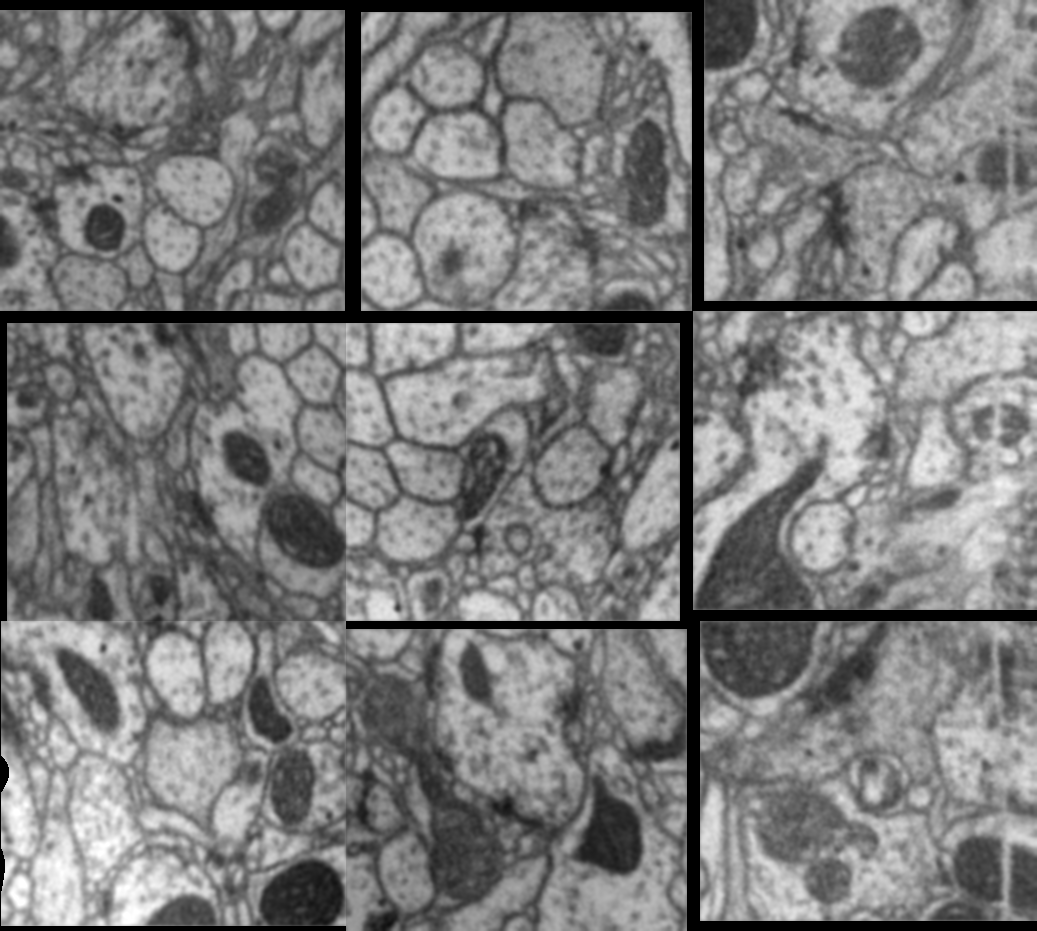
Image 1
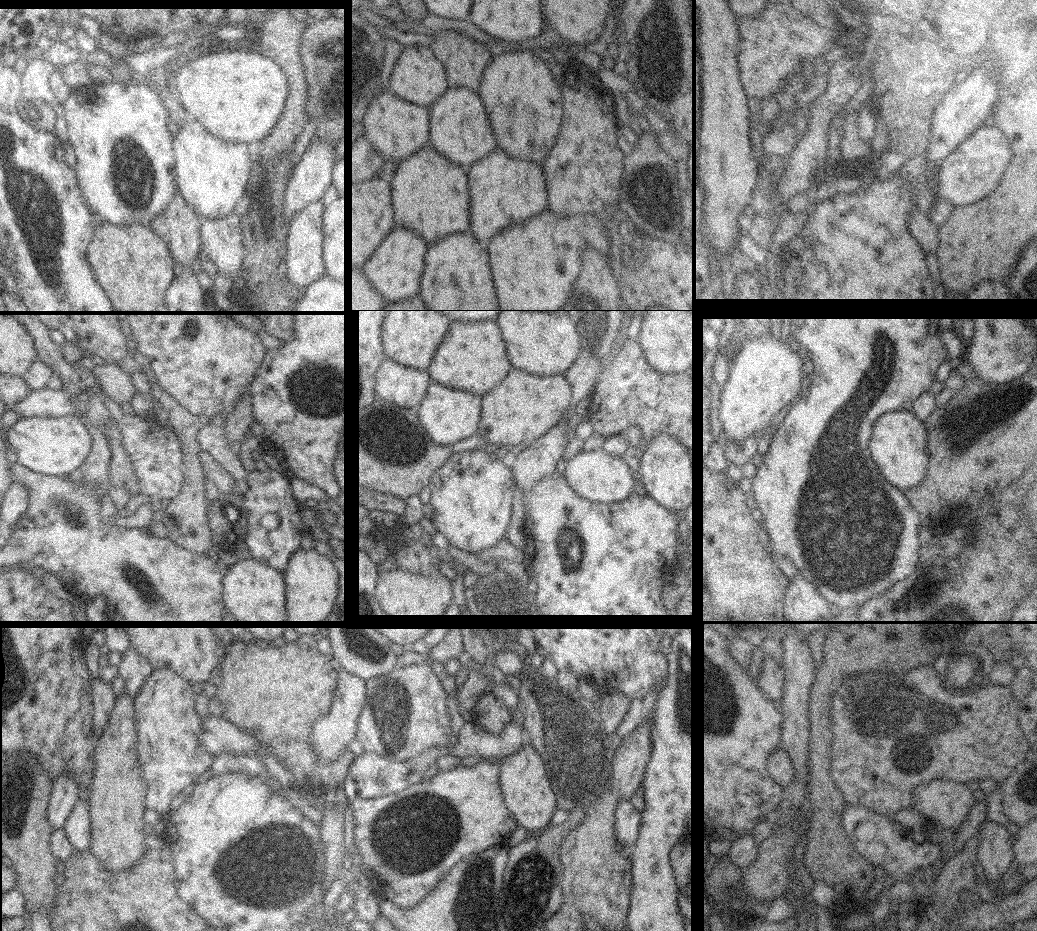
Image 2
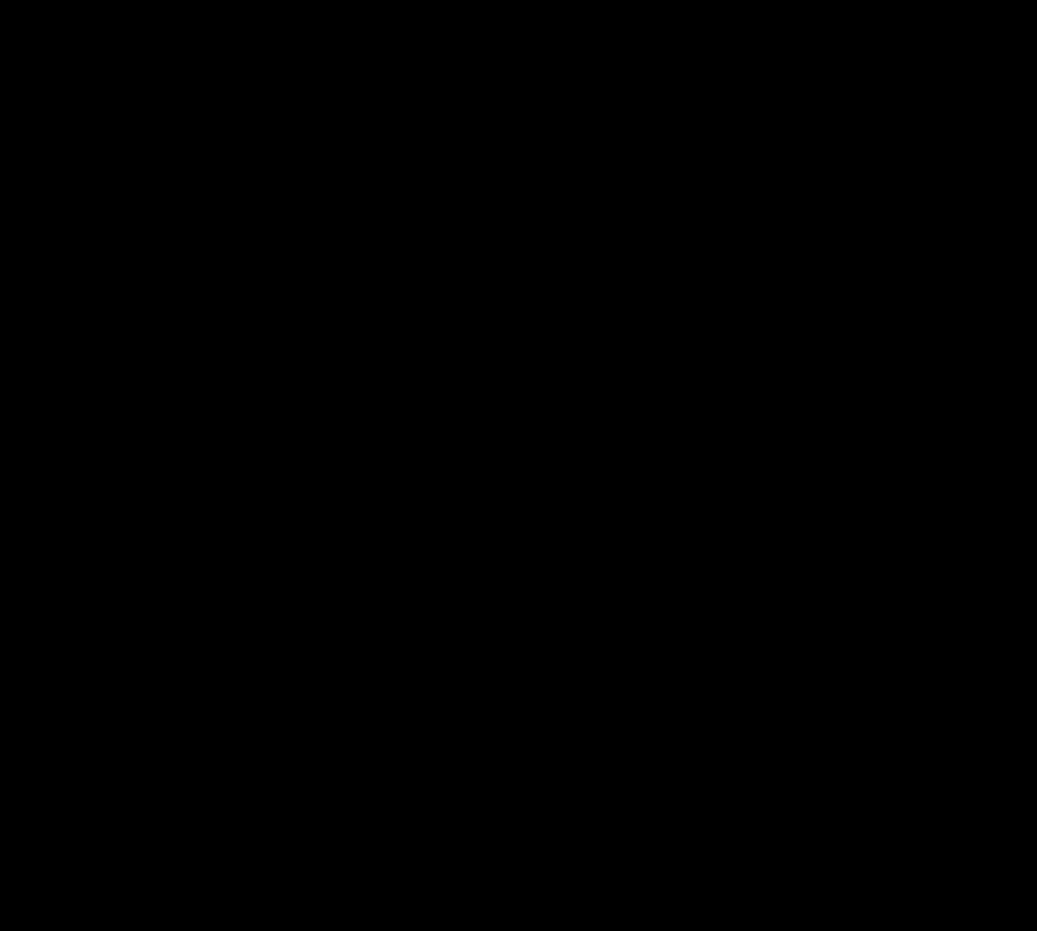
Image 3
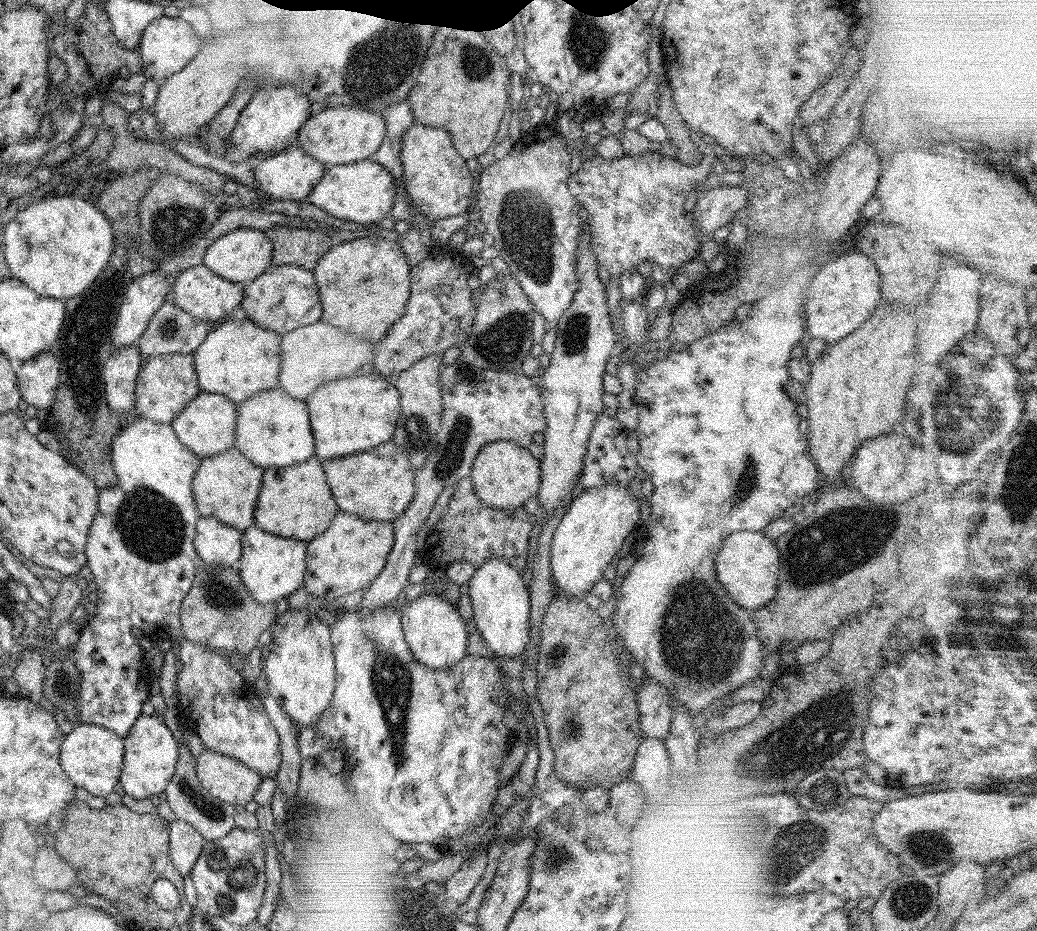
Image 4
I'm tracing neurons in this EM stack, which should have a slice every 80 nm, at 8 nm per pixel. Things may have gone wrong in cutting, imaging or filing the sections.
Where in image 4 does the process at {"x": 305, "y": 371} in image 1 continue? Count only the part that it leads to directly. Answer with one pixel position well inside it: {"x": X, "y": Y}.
{"x": 208, "y": 426}

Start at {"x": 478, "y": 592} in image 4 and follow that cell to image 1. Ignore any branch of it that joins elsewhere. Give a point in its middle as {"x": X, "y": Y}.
{"x": 556, "y": 614}

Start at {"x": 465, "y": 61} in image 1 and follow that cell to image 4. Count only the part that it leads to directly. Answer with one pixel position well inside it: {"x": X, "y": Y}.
{"x": 341, "y": 136}

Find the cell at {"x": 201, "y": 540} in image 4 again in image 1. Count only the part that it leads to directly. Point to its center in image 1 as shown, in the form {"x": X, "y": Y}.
{"x": 320, "y": 484}

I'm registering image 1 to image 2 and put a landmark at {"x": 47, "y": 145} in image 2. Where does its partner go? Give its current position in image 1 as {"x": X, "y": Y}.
{"x": 26, "y": 202}

